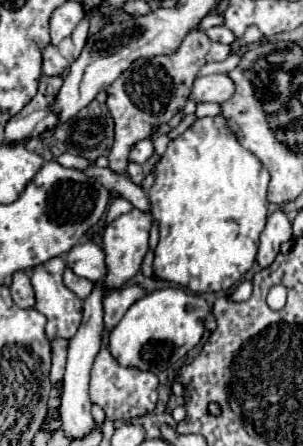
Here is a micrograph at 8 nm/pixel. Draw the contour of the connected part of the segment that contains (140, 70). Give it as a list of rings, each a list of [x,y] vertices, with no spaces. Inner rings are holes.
[[[197,29],[183,39],[177,53],[151,59],[137,59],[135,63],[131,63],[131,67],[123,71],[123,75],[107,87],[107,107],[115,121],[115,143],[109,153],[109,169],[115,173],[125,173],[129,165],[129,149],[137,141],[149,137],[155,125],[167,123],[175,113],[179,113],[189,99],[189,91],[199,69],[207,61],[227,59],[229,51],[229,45],[215,43],[201,29]]]

